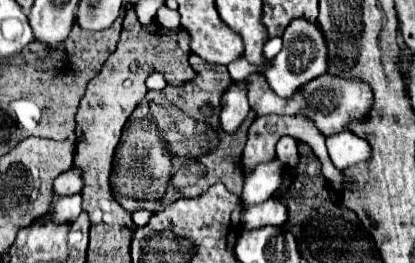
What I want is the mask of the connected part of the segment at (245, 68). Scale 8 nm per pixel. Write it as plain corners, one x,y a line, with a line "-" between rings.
293,19
283,33
283,49
279,51
277,57
271,59
269,65
255,67
243,59
237,59
227,69
229,69
233,81
243,81
243,77
247,77
251,71
261,71
277,95
291,97
307,81
315,79
323,71
327,71
327,39
323,39
323,31
317,21
311,23
309,19

